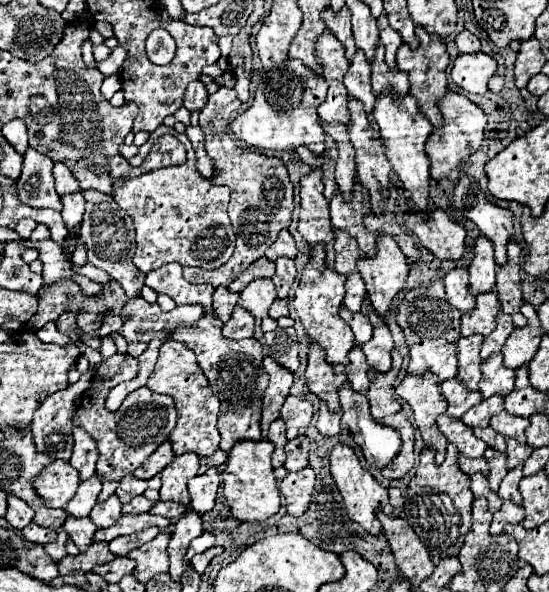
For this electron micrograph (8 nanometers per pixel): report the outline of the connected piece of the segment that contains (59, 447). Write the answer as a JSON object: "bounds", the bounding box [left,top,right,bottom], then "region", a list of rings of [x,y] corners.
{"bounds":[32,371,92,461],"region":[[[92,371],[84,373],[78,383],[68,385],[68,389],[64,391],[56,391],[48,397],[44,397],[44,401],[40,401],[34,419],[32,419],[32,433],[34,433],[34,443],[38,447],[38,451],[48,453],[52,459],[64,459],[68,461],[72,455],[72,417],[74,417],[74,399],[80,397],[88,387],[90,387],[90,379],[92,379]]]}

